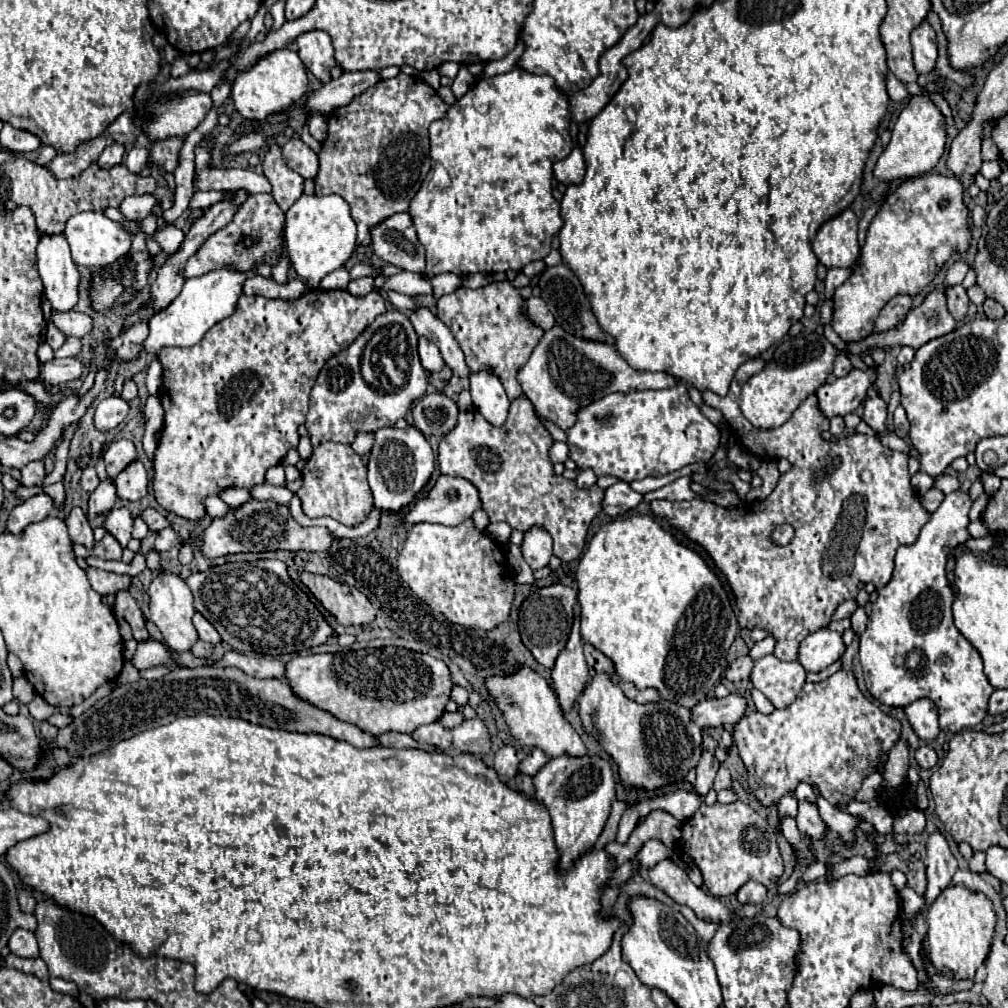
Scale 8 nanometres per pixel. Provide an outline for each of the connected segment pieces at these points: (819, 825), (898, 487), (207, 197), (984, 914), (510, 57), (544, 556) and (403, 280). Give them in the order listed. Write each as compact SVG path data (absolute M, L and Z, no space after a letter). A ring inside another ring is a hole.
M799 800L799 812L795 820L797 820L797 828L813 838L821 838L825 834L825 822L821 822L815 802Z
M751 358L739 366L731 390L725 398L717 396L711 390L703 392L703 402L711 408L723 412L725 420L735 438L757 458L761 460L779 460L785 458L791 462L791 472L783 474L775 486L775 490L765 498L761 504L747 504L733 510L725 510L712 502L705 500L691 500L691 502L669 502L669 500L655 500L651 502L651 512L657 518L667 518L671 526L683 530L691 540L701 544L711 558L715 560L717 568L727 576L727 582L733 588L737 608L739 608L739 624L741 628L763 628L773 638L777 638L775 656L779 660L791 662L799 654L799 644L809 634L827 628L831 614L843 600L851 600L857 596L859 582L873 582L879 590L891 580L893 574L893 560L895 550L899 546L915 542L919 538L919 530L927 524L929 512L921 506L919 496L911 488L909 472L907 472L907 454L893 452L885 448L877 438L865 434L853 434L843 440L831 440L829 444L821 438L821 432L827 428L829 418L823 416L819 410L819 402L815 394L809 394L801 406L793 412L791 420L787 420L779 428L761 430L751 426L751 422L741 414L737 404L737 394L741 394L741 386L759 370L763 370L763 358ZM779 524L791 524L795 528L795 538L789 546L775 546L769 540L769 534Z
M207 190L207 192L195 192L191 198L191 208L209 208L217 202L229 202L231 198L235 198L233 192L215 192L215 190Z
M959 884L947 886L927 910L927 952L931 964L945 976L973 978L975 970L985 962L991 938L995 938L997 914L993 902L983 894Z
M517 42L515 50L511 54L507 54L505 58L501 60L495 60L495 62L489 62L481 74L481 78L487 78L487 76L497 76L497 74L505 74L505 72L511 72L515 68L515 62L519 62L519 54L523 54L523 42Z
M535 526L529 532L525 532L525 542L521 550L523 550L523 558L533 570L545 568L549 564L549 558L553 556L551 536L543 528Z
M399 272L395 276L389 276L382 288L385 291L393 290L401 294L431 294L431 282L423 274L413 272Z

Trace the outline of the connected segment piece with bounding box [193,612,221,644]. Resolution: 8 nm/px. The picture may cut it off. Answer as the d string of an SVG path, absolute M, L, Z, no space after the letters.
M199 612L193 616L193 626L197 628L197 634L199 634L199 638L203 642L211 642L211 644L219 644L221 642L221 636L217 634L217 630Z

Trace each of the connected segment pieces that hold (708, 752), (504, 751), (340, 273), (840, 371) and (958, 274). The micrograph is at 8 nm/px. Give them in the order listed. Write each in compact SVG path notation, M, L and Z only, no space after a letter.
M709 734L703 736L703 752L701 752L701 758L699 758L699 764L697 764L697 780L695 780L695 790L699 796L705 796L711 786L713 786L713 780L715 780L715 774L719 770L719 762L715 758L715 750L717 750L717 740Z
M503 746L497 750L495 754L495 770L499 774L499 778L503 782L507 782L509 778L513 778L517 774L519 762L527 756L525 750L517 750L513 746Z
M343 266L343 268L339 268L339 270L335 270L331 274L325 276L321 280L319 287L326 291L345 290L350 280L351 278L346 266Z
M837 354L835 362L833 362L833 374L839 378L839 376L845 376L851 368L853 368L853 366L851 366L849 358L847 358L845 354Z
M955 262L955 264L949 268L949 272L947 272L945 286L953 286L953 284L959 284L959 282L963 282L963 278L965 278L967 270L969 270L969 266L967 266L965 262Z

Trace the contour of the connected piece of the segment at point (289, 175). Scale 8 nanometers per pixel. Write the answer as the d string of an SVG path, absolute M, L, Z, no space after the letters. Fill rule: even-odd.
M271 142L267 156L263 160L263 174L267 176L267 180L271 182L271 196L275 198L275 202L279 204L279 208L283 210L283 214L287 214L287 210L301 198L303 194L303 178L299 174L293 174L293 170L287 168L281 146Z

